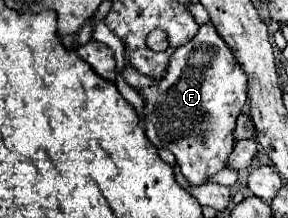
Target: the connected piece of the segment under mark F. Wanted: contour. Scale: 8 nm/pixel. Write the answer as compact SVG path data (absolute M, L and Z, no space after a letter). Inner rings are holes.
M211 23L201 25L197 35L171 55L169 69L159 83L141 75L131 65L125 67L123 77L147 99L143 125L151 143L159 147L159 137L175 137L165 141L165 147L175 155L189 183L191 175L207 177L223 167L225 155L229 155L235 145L235 121L247 103L247 77Z

